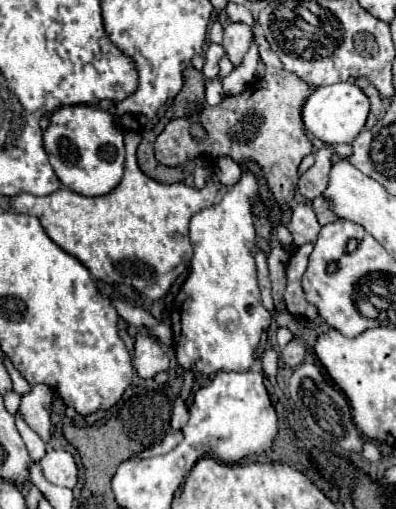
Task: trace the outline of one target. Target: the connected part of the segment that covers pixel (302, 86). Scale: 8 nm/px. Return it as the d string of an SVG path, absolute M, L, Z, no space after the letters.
M255 29L255 43L259 47L261 61L267 67L265 77L257 85L247 87L243 93L235 97L225 97L217 107L205 107L199 113L199 123L207 131L207 139L195 141L189 133L187 119L169 121L155 141L155 159L167 167L183 165L187 159L205 153L211 159L229 155L237 163L257 161L267 177L267 185L273 191L273 197L279 203L289 203L295 197L297 189L297 167L305 155L313 153L313 145L305 135L305 125L301 117L303 105L309 99L313 87L295 73L283 69L279 57L271 51L267 39L259 29Z

